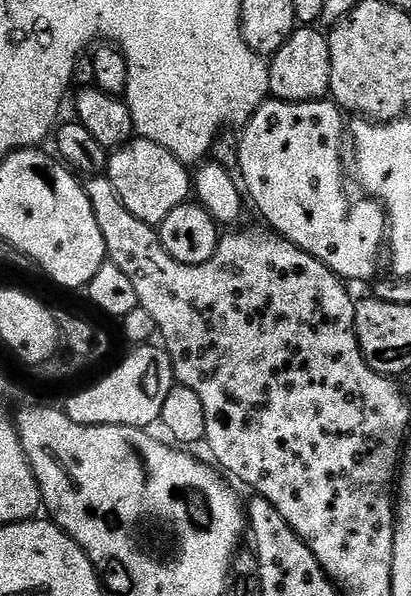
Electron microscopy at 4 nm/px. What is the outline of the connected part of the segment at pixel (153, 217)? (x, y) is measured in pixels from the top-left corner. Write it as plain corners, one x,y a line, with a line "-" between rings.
135,138
129,144
113,149
106,162
105,175
109,176
112,186
116,186
123,206
145,224
156,226
164,222
171,210
187,203
192,196
191,169
181,164
164,146
156,146
151,140

